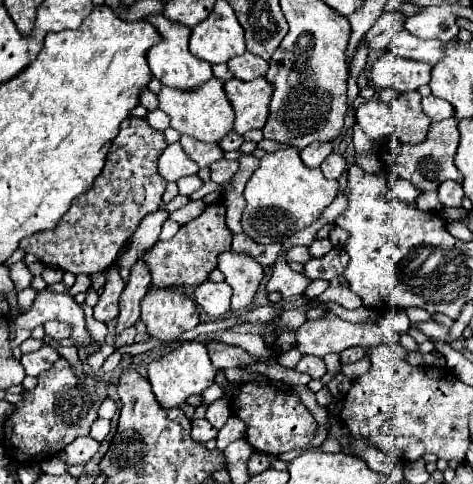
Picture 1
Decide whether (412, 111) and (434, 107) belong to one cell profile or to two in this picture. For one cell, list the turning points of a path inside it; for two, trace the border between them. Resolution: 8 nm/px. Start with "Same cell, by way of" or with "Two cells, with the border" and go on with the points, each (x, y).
Two cells, with the border (422, 98), (422, 110), (424, 111), (424, 114), (428, 115), (429, 121), (431, 122)

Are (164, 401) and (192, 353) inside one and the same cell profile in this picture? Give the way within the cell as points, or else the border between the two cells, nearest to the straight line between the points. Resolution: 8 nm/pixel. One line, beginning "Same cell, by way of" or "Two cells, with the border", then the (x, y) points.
Same cell, by way of (184, 377)

